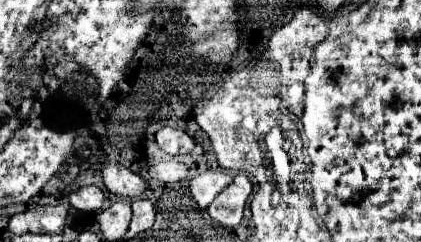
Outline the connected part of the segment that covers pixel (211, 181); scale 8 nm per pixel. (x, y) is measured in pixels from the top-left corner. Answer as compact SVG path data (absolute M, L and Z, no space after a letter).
M205 171L191 181L189 191L191 191L193 199L197 201L197 205L201 209L207 209L211 205L211 201L217 197L217 193L223 191L233 181L233 177L235 175L227 173L227 171Z

